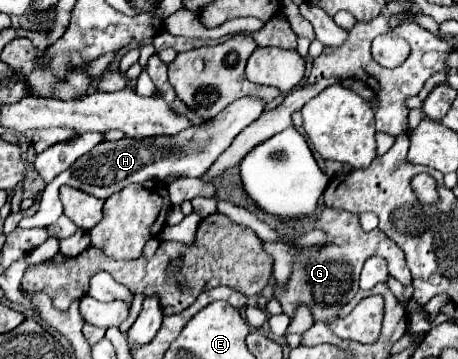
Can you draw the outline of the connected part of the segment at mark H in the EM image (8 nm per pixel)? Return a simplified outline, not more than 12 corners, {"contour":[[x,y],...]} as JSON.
{"contour":[[239,98],[175,136],[101,142],[46,185],[38,212],[63,214],[67,184],[99,200],[127,184],[203,176],[265,110]]}

